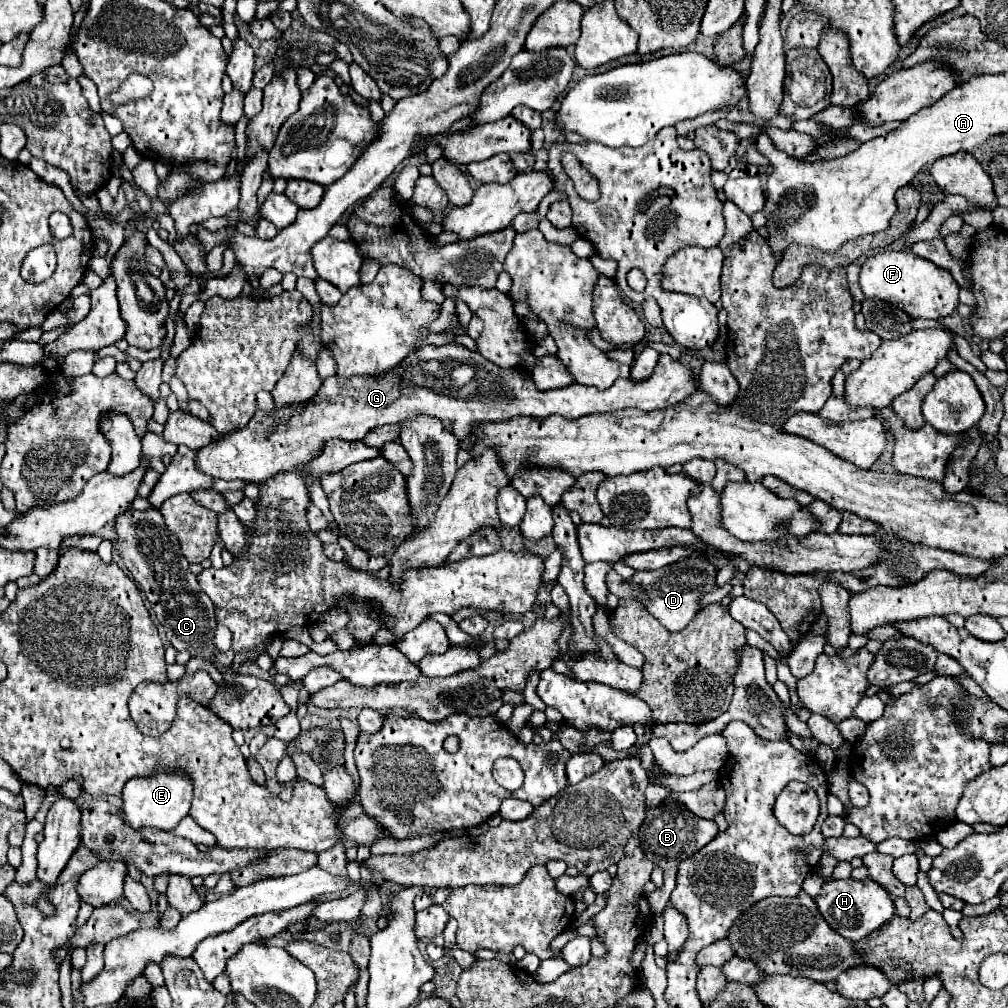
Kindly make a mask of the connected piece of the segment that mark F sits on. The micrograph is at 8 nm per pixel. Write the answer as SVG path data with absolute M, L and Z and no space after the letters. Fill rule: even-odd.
M882 252L870 256L862 264L860 288L866 298L880 298L884 302L900 306L910 318L944 318L956 312L960 300L960 286L952 274L944 268L938 268L934 262L924 260L912 252Z

